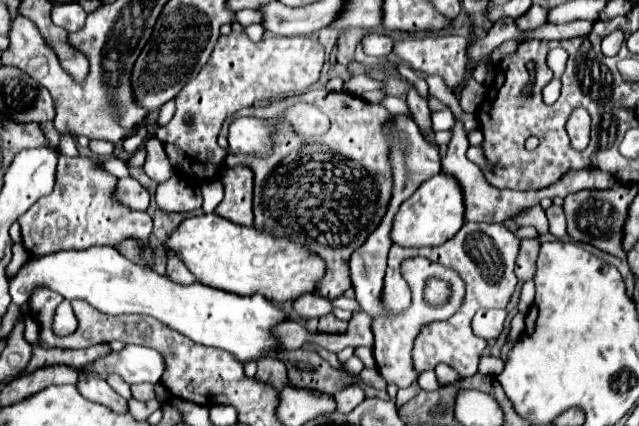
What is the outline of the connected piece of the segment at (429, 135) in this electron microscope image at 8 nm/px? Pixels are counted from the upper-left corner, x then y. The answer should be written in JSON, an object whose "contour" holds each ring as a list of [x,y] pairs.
{"contour":[[[411,89],[409,95],[407,95],[407,105],[409,105],[409,111],[411,111],[417,127],[421,129],[421,135],[425,137],[425,141],[431,143],[431,145],[437,145],[440,155],[444,156],[447,151],[447,145],[439,145],[435,141],[435,131],[433,131],[433,121],[431,121],[431,109],[429,109],[427,101],[415,89]]]}

